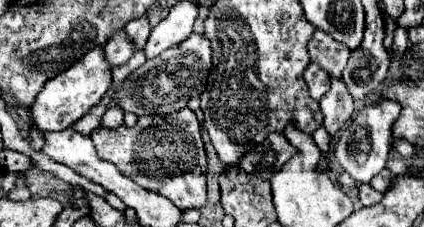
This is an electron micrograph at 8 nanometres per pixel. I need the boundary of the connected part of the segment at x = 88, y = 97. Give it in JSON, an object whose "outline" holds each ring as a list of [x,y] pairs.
{"outline":[[[103,47],[91,49],[87,57],[71,65],[71,69],[59,73],[59,77],[53,77],[47,81],[47,85],[41,89],[39,97],[33,101],[31,109],[31,123],[41,131],[63,131],[71,127],[75,121],[79,121],[93,105],[97,105],[103,97],[103,93],[111,85],[111,69],[107,61],[103,59]]]}

